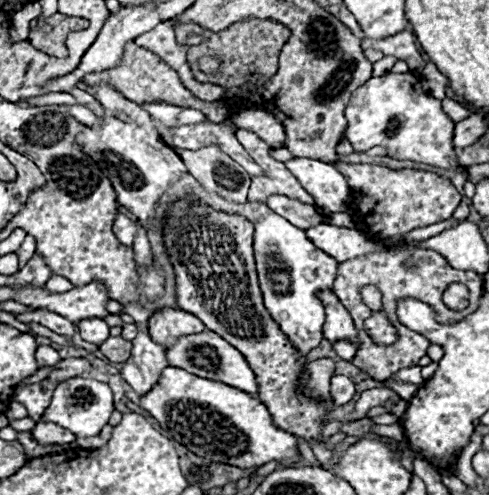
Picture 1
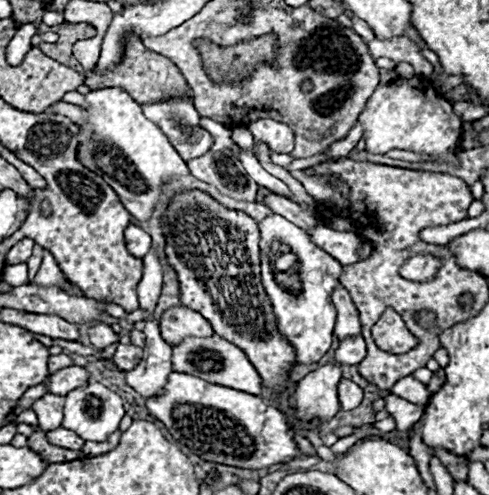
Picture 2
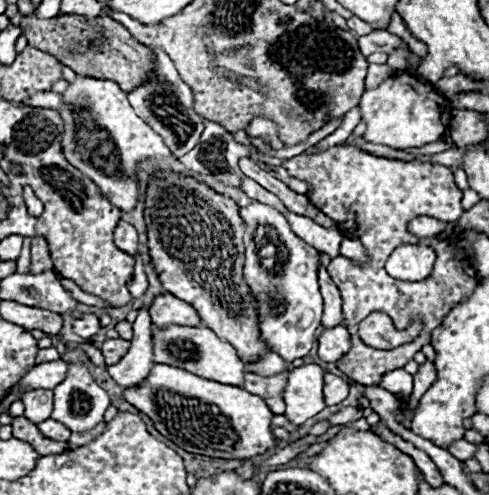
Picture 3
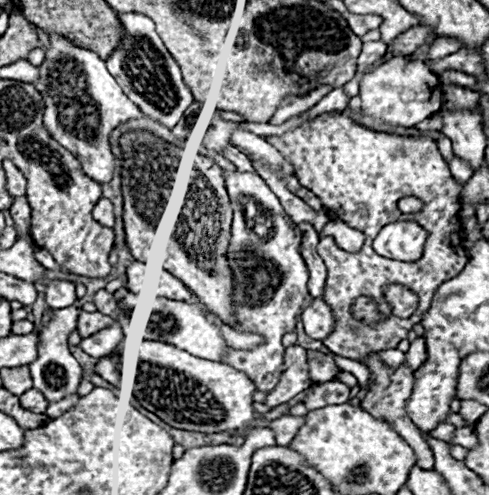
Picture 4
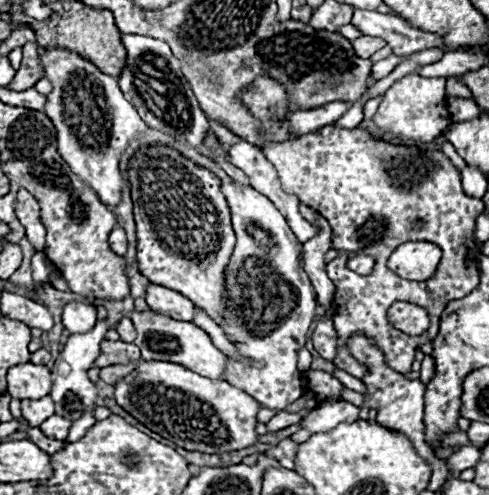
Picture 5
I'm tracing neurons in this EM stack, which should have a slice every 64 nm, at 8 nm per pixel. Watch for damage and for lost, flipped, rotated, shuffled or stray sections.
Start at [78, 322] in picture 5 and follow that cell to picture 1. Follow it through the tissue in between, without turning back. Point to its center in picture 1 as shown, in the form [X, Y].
[96, 331]

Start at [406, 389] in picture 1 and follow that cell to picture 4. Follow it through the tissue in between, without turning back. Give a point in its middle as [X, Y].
[394, 359]

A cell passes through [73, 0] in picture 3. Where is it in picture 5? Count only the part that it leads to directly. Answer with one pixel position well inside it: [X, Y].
[227, 35]

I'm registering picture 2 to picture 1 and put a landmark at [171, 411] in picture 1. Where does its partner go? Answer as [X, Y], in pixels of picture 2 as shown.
[183, 417]

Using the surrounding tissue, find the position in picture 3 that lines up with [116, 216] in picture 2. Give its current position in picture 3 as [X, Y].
[106, 209]

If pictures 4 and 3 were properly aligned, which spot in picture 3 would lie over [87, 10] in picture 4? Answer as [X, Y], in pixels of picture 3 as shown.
[102, 37]

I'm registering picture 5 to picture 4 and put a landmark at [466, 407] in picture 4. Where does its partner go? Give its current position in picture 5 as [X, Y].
[476, 426]

